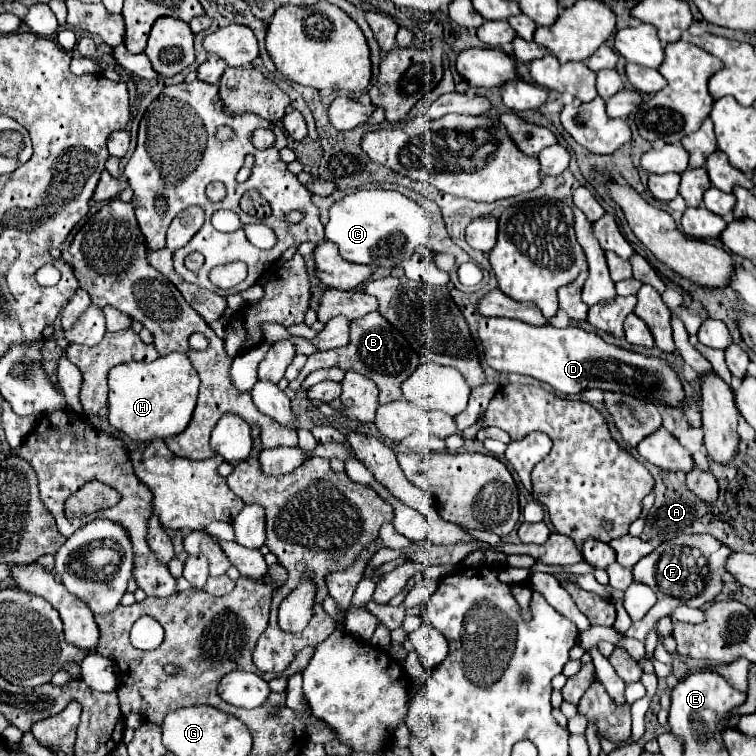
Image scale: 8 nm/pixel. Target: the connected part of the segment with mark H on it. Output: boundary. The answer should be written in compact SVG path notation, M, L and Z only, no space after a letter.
M170 353L166 357L160 357L152 363L122 363L116 365L108 375L110 395L108 395L108 421L110 427L124 433L132 441L138 443L150 443L154 439L168 439L174 435L180 435L192 417L196 395L200 387L200 377L196 369L190 363L190 357L184 353Z

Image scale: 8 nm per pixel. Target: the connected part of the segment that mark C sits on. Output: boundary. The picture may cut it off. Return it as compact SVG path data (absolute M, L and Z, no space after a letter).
M358 189L330 207L326 239L338 245L338 253L350 263L392 269L414 251L428 245L430 217L412 199L388 189Z

